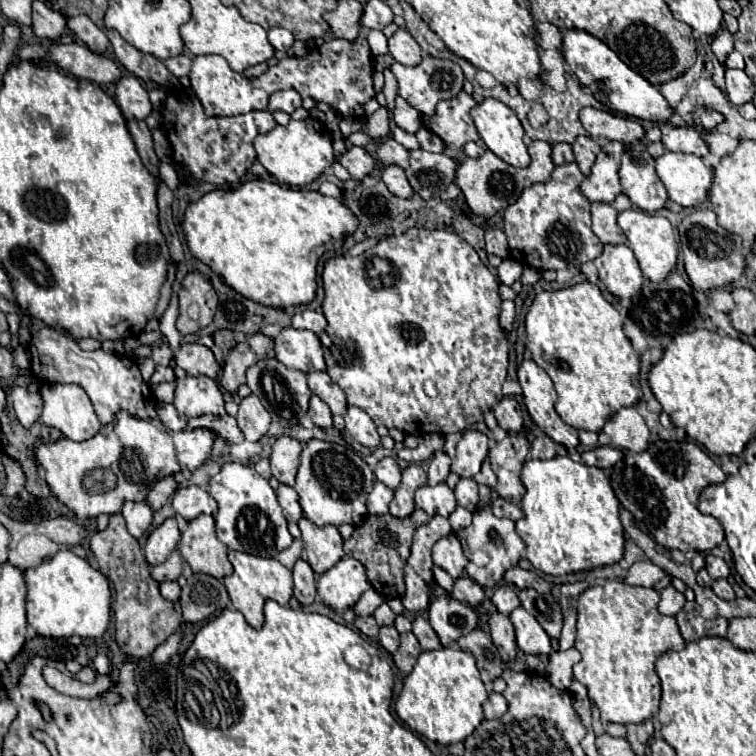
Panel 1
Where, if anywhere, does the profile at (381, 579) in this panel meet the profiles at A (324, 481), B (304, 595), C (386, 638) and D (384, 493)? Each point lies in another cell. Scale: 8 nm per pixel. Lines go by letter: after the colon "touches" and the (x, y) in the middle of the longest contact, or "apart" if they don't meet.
A: touches (362, 522)
B: apart
C: apart
D: touches (378, 514)

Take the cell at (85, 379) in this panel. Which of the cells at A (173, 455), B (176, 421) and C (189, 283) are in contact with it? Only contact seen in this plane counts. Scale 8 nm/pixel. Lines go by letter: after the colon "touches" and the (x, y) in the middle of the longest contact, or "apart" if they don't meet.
A: touches (131, 414)
B: touches (156, 409)
C: apart

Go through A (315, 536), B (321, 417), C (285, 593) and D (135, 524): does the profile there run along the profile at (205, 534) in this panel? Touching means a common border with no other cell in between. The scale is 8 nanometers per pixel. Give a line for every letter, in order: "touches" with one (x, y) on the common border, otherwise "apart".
A: apart
B: apart
C: touches (231, 564)
D: apart

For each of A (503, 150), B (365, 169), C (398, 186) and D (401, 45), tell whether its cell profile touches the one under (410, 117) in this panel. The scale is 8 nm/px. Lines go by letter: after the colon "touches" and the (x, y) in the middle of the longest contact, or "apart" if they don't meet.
A: apart
B: apart
C: apart
D: apart

